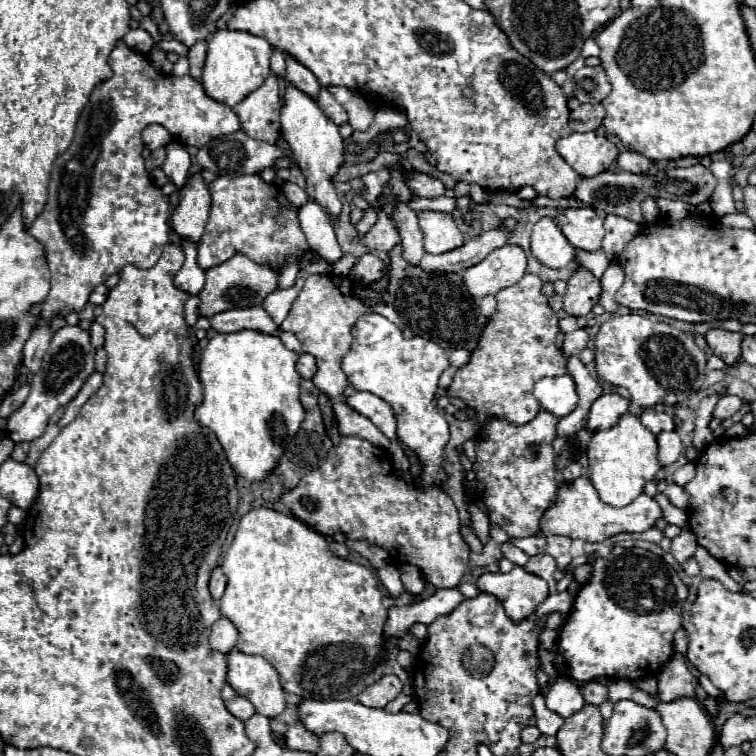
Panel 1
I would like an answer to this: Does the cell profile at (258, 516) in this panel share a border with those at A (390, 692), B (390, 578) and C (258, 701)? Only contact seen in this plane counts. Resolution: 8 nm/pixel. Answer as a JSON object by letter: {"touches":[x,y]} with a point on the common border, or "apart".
{"A":{"touches":[364,688]},"B":{"touches":[396,596]},"C":{"touches":[267,662]}}

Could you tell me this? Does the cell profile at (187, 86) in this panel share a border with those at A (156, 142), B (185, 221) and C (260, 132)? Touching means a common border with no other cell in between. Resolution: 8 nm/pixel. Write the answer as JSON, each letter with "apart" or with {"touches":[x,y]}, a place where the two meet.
{"A":{"touches":[157,124]},"B":{"touches":[170,222]},"C":{"touches":[237,118]}}

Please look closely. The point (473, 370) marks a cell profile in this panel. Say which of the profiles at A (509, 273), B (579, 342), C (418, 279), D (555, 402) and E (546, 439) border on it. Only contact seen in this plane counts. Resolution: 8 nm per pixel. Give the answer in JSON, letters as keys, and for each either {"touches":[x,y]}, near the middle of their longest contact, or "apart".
{"A":{"touches":[511,285]},"B":{"touches":[563,353]},"C":{"touches":[479,336]},"D":{"touches":[539,380]},"E":{"touches":[503,420]}}

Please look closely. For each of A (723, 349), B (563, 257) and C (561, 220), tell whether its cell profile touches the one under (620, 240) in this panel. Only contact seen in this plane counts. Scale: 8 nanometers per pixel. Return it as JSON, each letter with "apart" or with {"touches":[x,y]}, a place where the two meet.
{"A":"apart","B":"apart","C":{"touches":[604,232]}}

